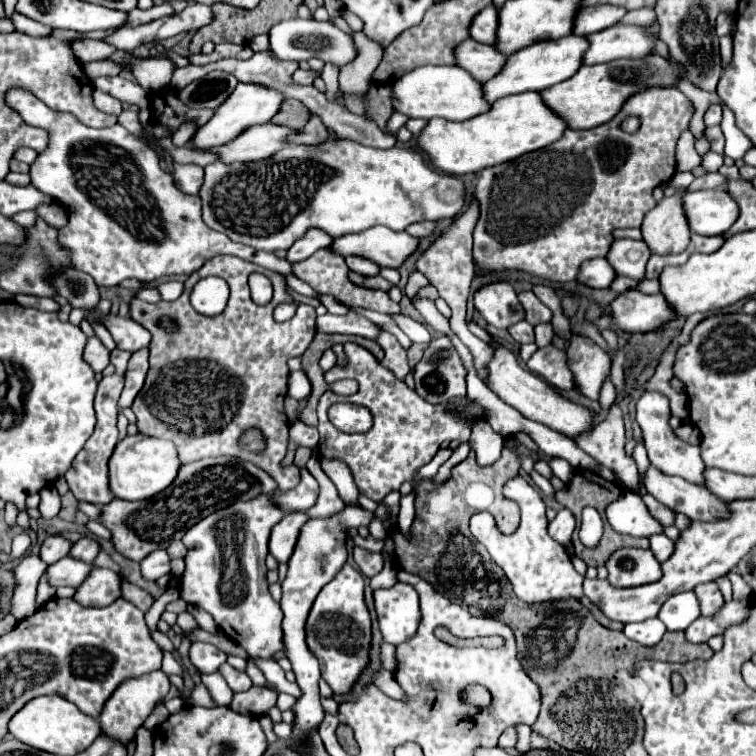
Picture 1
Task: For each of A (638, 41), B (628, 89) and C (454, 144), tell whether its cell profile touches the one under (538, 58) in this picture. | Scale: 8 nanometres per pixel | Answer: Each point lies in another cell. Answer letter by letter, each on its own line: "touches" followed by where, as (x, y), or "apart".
A: touches (585, 50)
B: touches (562, 81)
C: touches (516, 93)

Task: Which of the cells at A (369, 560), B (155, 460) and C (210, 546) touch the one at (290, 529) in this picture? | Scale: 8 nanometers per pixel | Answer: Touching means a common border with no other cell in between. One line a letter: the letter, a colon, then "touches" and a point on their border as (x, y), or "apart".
A: apart
B: apart
C: touches (271, 530)

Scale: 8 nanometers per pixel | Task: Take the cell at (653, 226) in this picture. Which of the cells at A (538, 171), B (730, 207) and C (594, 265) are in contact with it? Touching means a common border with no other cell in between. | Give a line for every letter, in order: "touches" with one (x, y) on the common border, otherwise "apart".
A: touches (646, 213)
B: touches (685, 214)
C: apart

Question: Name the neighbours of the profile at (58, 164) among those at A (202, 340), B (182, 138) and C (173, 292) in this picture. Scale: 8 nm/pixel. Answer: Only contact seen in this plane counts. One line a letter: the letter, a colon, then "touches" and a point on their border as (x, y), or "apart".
A: touches (243, 259)
B: apart
C: touches (163, 278)

